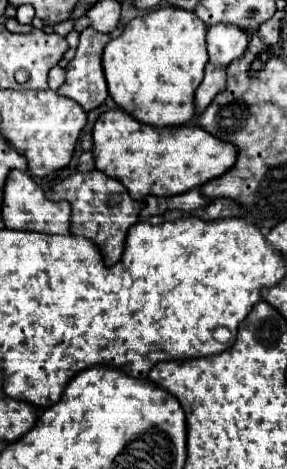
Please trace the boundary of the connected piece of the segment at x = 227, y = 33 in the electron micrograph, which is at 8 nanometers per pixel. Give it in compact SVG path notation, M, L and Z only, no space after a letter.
M214 24L208 30L208 54L214 66L226 68L230 62L242 58L248 48L248 36L244 30L232 24Z

